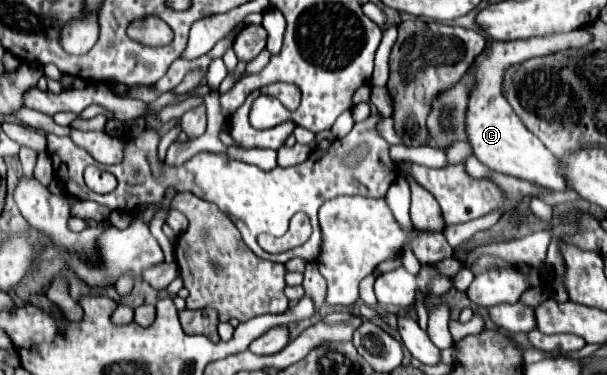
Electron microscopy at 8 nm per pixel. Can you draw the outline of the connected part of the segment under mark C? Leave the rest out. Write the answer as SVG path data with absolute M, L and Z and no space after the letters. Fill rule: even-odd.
M581 28L565 34L553 34L553 36L535 36L525 40L507 40L507 42L489 42L483 54L473 62L473 86L469 90L469 102L465 112L465 134L467 142L473 150L473 156L483 162L487 168L509 174L521 180L529 180L537 186L565 192L567 182L563 176L563 168L557 162L557 158L541 144L537 136L533 136L523 122L517 118L509 102L505 100L501 92L501 80L505 76L505 68L525 62L535 56L547 56L553 52L561 52L567 48L581 48L587 42L591 42L591 36Z

